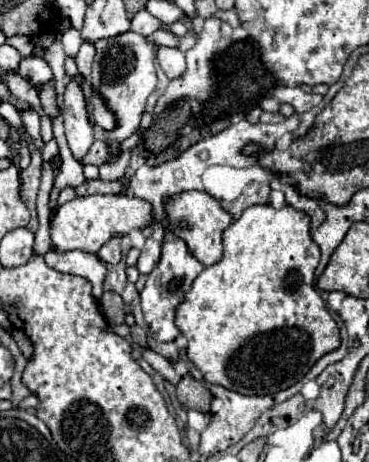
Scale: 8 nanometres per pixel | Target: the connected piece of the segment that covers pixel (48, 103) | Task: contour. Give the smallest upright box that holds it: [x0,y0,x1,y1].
[40,81,60,119]

